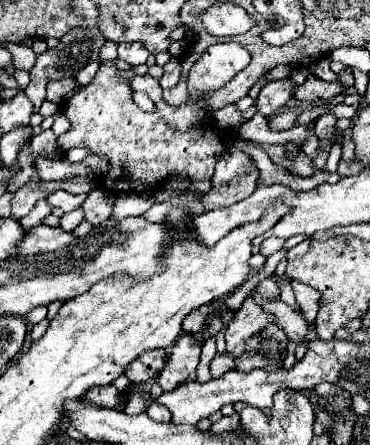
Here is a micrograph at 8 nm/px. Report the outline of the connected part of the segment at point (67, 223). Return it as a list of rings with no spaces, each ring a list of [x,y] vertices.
[[[76,209],[76,211],[72,211],[72,213],[64,213],[62,215],[62,229],[64,231],[72,231],[72,229],[76,229],[78,227],[78,223],[84,219],[84,213],[82,213],[82,209]]]

